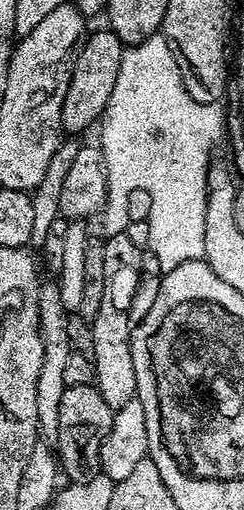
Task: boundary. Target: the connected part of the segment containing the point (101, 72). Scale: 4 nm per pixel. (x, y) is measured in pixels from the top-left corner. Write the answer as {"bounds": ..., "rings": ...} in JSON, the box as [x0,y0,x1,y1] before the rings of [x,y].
{"bounds":[61,27,125,135],"rings":[[[103,27],[100,33],[95,33],[90,37],[91,34],[80,44],[76,52],[75,66],[69,79],[69,91],[65,91],[65,103],[61,111],[64,130],[71,135],[85,132],[91,124],[94,126],[102,118],[105,107],[109,103],[109,95],[113,95],[113,87],[117,84],[117,71],[121,71],[121,59],[125,46],[119,36],[111,32],[110,28]]]}

